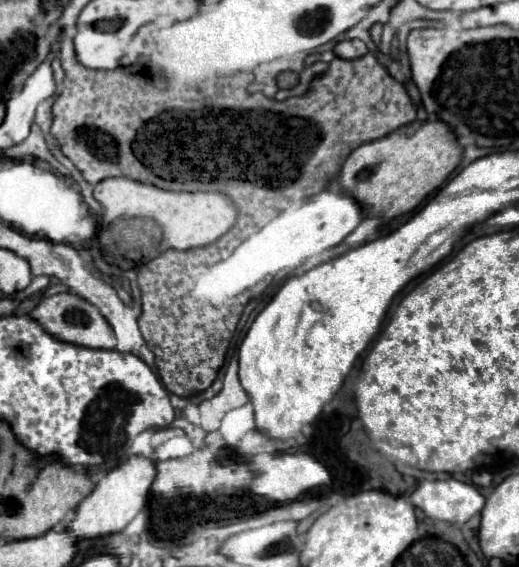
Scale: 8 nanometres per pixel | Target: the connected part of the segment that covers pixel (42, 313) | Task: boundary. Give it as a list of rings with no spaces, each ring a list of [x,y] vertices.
[[[58,293],[58,295],[46,297],[30,313],[30,317],[34,317],[56,339],[76,343],[82,347],[92,347],[92,349],[114,349],[116,347],[116,335],[114,335],[110,323],[100,315],[100,311],[94,305],[90,305],[86,299],[82,299],[74,293]]]

